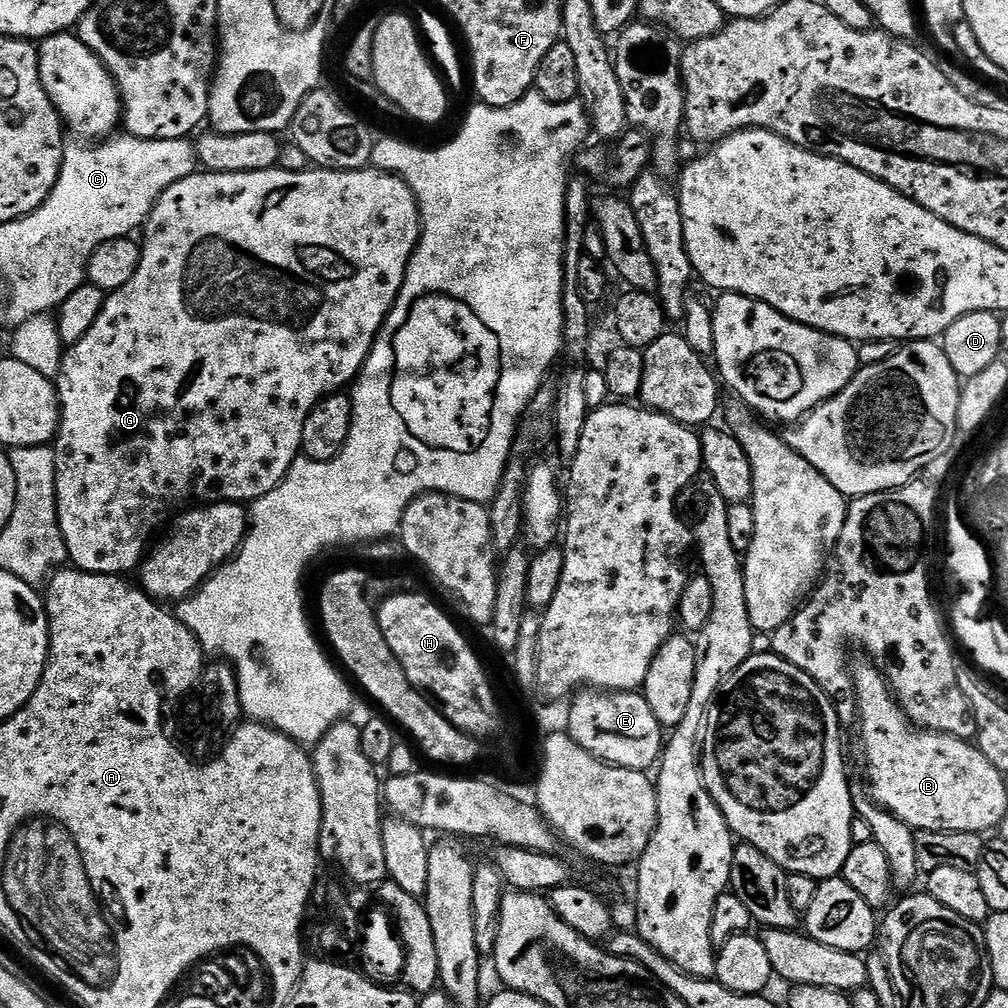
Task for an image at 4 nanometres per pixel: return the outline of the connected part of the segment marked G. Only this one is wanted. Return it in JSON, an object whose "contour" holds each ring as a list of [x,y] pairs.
{"contour":[[[279,166],[270,170],[239,172],[238,174],[222,174],[221,172],[197,170],[192,175],[182,178],[182,182],[174,182],[174,186],[166,189],[158,198],[158,202],[148,216],[147,223],[142,228],[144,240],[142,239],[142,247],[140,249],[138,272],[130,278],[130,282],[126,282],[122,286],[122,290],[111,293],[105,299],[102,306],[102,314],[98,314],[98,322],[94,322],[94,326],[90,326],[90,330],[86,330],[86,338],[82,338],[77,344],[71,345],[65,351],[60,374],[54,380],[60,398],[60,430],[54,441],[57,462],[57,516],[60,519],[60,528],[64,535],[67,559],[75,567],[79,568],[81,572],[93,572],[103,576],[118,577],[128,574],[124,572],[135,573],[146,559],[144,551],[147,550],[148,543],[152,540],[152,535],[168,519],[171,521],[181,510],[187,509],[189,506],[199,505],[201,502],[205,505],[222,503],[247,505],[253,500],[270,494],[270,490],[277,488],[286,479],[292,464],[301,455],[302,430],[304,429],[306,418],[314,410],[314,406],[319,404],[325,396],[347,389],[359,376],[361,368],[364,367],[365,362],[368,360],[372,344],[379,336],[380,329],[384,327],[384,320],[391,314],[398,294],[402,290],[404,275],[408,273],[408,263],[412,255],[416,253],[416,245],[420,243],[421,231],[420,207],[410,190],[410,186],[406,186],[406,182],[402,177],[393,176],[390,172],[381,172],[371,166],[359,168],[353,172],[337,172],[335,170],[288,172]]]}

